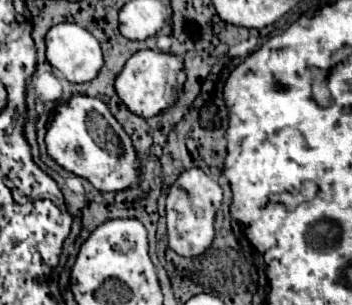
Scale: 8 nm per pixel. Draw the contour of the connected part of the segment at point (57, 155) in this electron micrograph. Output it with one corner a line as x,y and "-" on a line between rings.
73,96
67,104
59,104
53,122
47,124
45,144
55,162
89,180
99,192
119,192
139,186
141,182
141,160
133,148
131,136
99,98

